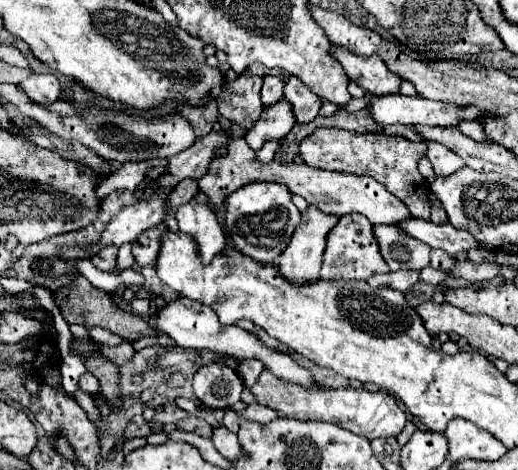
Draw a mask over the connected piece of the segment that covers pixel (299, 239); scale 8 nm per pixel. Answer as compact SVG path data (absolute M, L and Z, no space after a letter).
M309 207L309 211L301 215L301 225L293 233L293 239L287 245L287 249L277 259L277 269L285 279L289 279L289 283L301 287L303 283L315 283L319 279L319 269L323 265L323 253L325 253L325 239L327 233L335 227L335 223L337 223L335 215L327 215L317 207Z

